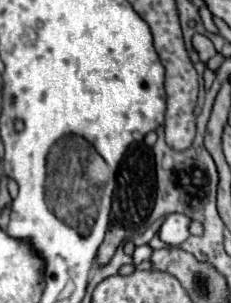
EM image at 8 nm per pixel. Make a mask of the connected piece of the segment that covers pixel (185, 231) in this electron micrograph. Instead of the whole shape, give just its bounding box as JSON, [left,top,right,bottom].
[160,213,190,247]

